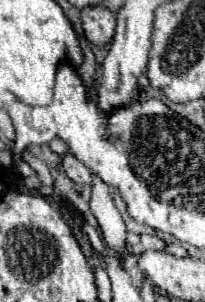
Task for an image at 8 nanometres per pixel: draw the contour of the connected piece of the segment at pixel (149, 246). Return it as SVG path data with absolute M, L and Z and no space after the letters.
M142 234L140 242L142 242L142 248L146 248L146 250L164 250L166 248L166 242L162 238L150 236L150 234Z

